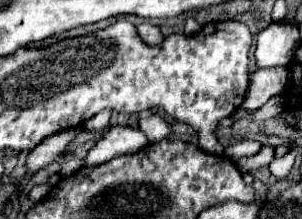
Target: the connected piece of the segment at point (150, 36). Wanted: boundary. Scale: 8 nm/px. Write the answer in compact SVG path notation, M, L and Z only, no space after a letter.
M142 23L142 25L138 25L138 33L142 35L144 43L150 45L150 47L152 47L152 45L158 45L160 41L164 41L160 29L158 29L156 25L150 25L150 23Z

